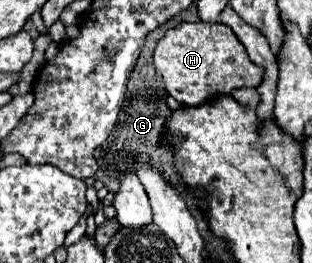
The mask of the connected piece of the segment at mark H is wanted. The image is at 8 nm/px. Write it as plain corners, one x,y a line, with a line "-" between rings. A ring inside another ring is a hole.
182,22
170,28
156,44
154,68
158,78
162,78
166,92
188,106
198,106
218,94
230,94
240,86
256,88
262,82
262,68
250,62
242,42
220,22

